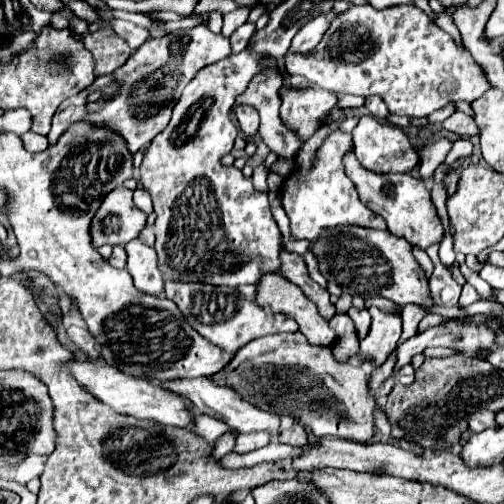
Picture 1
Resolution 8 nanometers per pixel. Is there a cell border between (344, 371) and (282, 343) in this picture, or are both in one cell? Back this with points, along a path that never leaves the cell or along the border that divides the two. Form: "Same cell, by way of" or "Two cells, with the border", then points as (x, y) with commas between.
Same cell, by way of (313, 363)

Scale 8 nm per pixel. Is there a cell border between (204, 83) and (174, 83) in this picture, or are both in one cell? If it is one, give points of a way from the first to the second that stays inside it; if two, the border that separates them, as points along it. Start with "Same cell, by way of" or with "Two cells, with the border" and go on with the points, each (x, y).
Two cells, with the border (177, 103), (180, 101), (183, 90), (189, 85), (189, 82), (192, 82), (193, 78), (196, 78), (196, 75), (205, 66), (212, 65)

